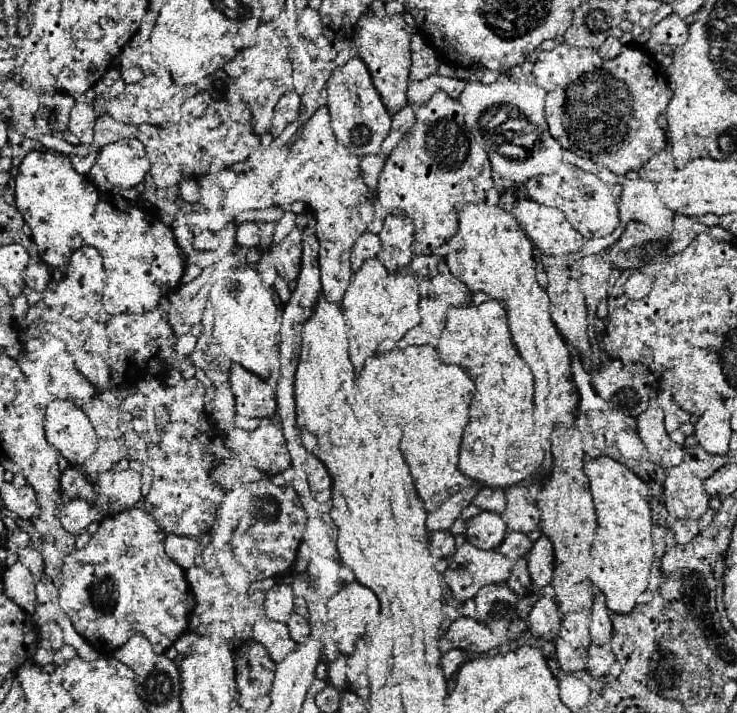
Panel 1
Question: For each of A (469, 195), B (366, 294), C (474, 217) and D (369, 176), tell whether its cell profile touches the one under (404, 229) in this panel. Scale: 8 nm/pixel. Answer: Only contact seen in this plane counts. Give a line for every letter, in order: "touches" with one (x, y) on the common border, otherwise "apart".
A: touches (413, 225)
B: touches (386, 267)
C: apart
D: apart

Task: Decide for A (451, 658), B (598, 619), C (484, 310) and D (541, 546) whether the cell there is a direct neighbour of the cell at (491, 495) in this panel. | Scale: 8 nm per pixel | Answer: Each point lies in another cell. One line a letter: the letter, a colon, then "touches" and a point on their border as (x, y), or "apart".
A: apart
B: apart
C: touches (493, 486)
D: apart

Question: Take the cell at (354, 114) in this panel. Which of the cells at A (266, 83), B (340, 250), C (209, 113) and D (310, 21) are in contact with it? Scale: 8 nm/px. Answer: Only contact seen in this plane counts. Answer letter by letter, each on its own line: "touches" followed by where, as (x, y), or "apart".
A: apart
B: touches (336, 135)
C: apart
D: apart

